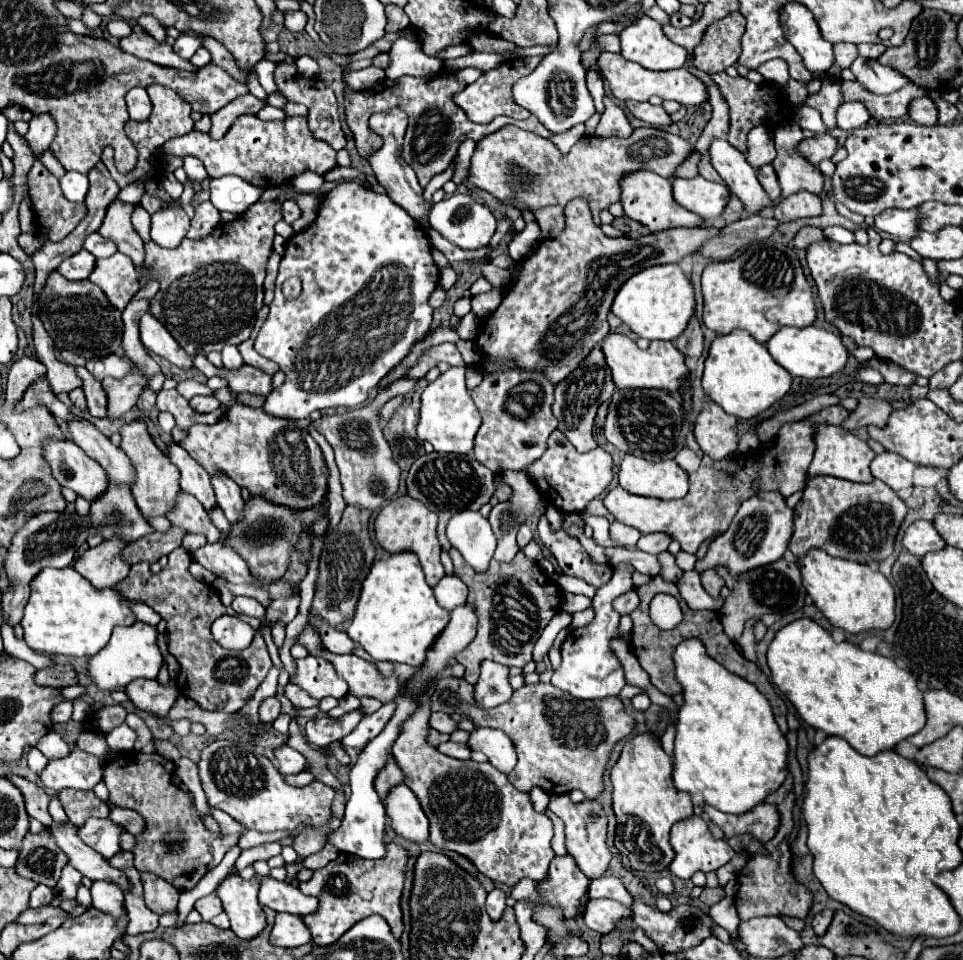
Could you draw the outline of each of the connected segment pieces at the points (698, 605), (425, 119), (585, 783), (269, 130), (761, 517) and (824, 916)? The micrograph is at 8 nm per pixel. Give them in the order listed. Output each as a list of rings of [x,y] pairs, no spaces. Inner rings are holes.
[[[688,571],[682,575],[682,579],[678,581],[678,589],[680,589],[680,595],[684,597],[684,601],[688,603],[690,609],[712,609],[712,611],[718,611],[722,607],[722,599],[716,601],[712,599],[702,583],[700,583],[700,575],[696,571]]]
[[[446,73],[440,75],[432,75],[432,77],[400,77],[396,81],[392,79],[384,79],[382,83],[378,83],[374,89],[368,91],[358,91],[358,93],[350,93],[346,99],[346,121],[350,131],[354,133],[356,139],[356,147],[358,153],[366,159],[370,155],[370,151],[374,151],[374,147],[380,145],[378,137],[372,135],[368,131],[368,117],[374,113],[382,113],[382,111],[390,111],[394,107],[402,109],[408,115],[408,131],[406,131],[406,139],[404,139],[404,149],[402,149],[402,157],[404,161],[416,171],[418,181],[422,187],[428,185],[428,181],[436,175],[442,173],[450,161],[456,155],[458,145],[466,139],[472,137],[474,141],[478,141],[484,135],[490,135],[506,125],[516,125],[524,131],[534,131],[536,135],[542,135],[546,139],[550,139],[556,147],[560,147],[560,151],[568,153],[570,147],[576,143],[576,139],[580,139],[584,135],[584,125],[576,125],[564,133],[552,133],[548,131],[536,117],[530,119],[519,120],[512,119],[512,117],[496,117],[494,121],[486,123],[486,125],[478,125],[472,123],[464,111],[460,111],[460,107],[456,107],[452,103],[452,95],[460,89],[464,89],[466,83],[458,83],[454,79],[450,79]]]
[[[448,675],[438,679],[430,697],[430,711],[466,715],[478,727],[502,729],[518,753],[518,763],[508,775],[516,789],[528,793],[538,785],[550,795],[580,789],[588,799],[594,799],[602,791],[602,775],[614,743],[626,737],[634,727],[634,719],[624,713],[620,699],[572,699],[552,683],[524,685],[514,691],[508,703],[485,710],[472,703],[472,685],[468,681]]]
[[[242,115],[234,121],[222,139],[212,139],[208,133],[190,131],[182,137],[170,139],[163,145],[166,155],[185,157],[196,155],[210,177],[238,175],[244,181],[260,187],[272,189],[290,183],[296,175],[310,169],[318,175],[326,175],[336,167],[336,151],[328,147],[322,139],[316,139],[308,129],[308,117],[286,117],[284,121],[262,121],[256,115]]]
[[[760,491],[740,505],[730,527],[720,537],[716,537],[708,553],[696,561],[696,571],[712,569],[714,565],[724,565],[736,577],[740,575],[740,571],[772,563],[774,559],[780,559],[784,555],[792,537],[792,527],[794,511],[786,505],[784,497],[778,491]]]
[[[824,909],[824,911],[816,913],[816,917],[814,917],[814,921],[812,921],[812,929],[814,929],[814,933],[816,933],[818,937],[822,937],[822,935],[826,933],[826,929],[828,929],[830,923],[832,923],[832,917],[834,917],[834,911],[830,911],[830,909]]]

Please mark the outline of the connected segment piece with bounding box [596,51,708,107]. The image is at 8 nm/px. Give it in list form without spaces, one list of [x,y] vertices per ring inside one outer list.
[[[604,51],[600,57],[598,57],[598,71],[600,75],[608,81],[610,89],[612,89],[612,95],[618,99],[618,101],[626,101],[626,99],[634,99],[634,101],[648,101],[652,95],[658,95],[662,99],[674,99],[678,101],[680,105],[702,105],[708,97],[706,97],[706,87],[704,83],[694,77],[692,73],[688,73],[686,67],[680,67],[680,69],[672,69],[672,71],[648,71],[644,69],[642,65],[638,63],[632,63],[632,61],[626,61],[620,53],[610,53],[610,51]]]

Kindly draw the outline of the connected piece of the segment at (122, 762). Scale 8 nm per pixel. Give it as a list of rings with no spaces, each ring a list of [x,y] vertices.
[[[119,754],[106,763],[103,781],[110,791],[110,803],[116,807],[128,807],[140,811],[148,819],[148,835],[138,839],[134,853],[134,865],[138,871],[152,871],[172,883],[178,891],[192,889],[212,867],[216,867],[226,851],[234,847],[240,835],[218,835],[204,827],[190,791],[178,789],[172,783],[174,763],[158,755]]]

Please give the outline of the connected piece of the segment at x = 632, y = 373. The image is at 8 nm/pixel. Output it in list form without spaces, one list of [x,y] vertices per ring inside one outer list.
[[[610,333],[602,341],[602,353],[606,357],[608,367],[612,369],[612,377],[616,387],[654,387],[666,389],[672,395],[678,393],[680,379],[688,375],[688,367],[684,363],[684,355],[670,343],[670,341],[652,341],[646,351],[642,351],[636,341],[622,333]]]

